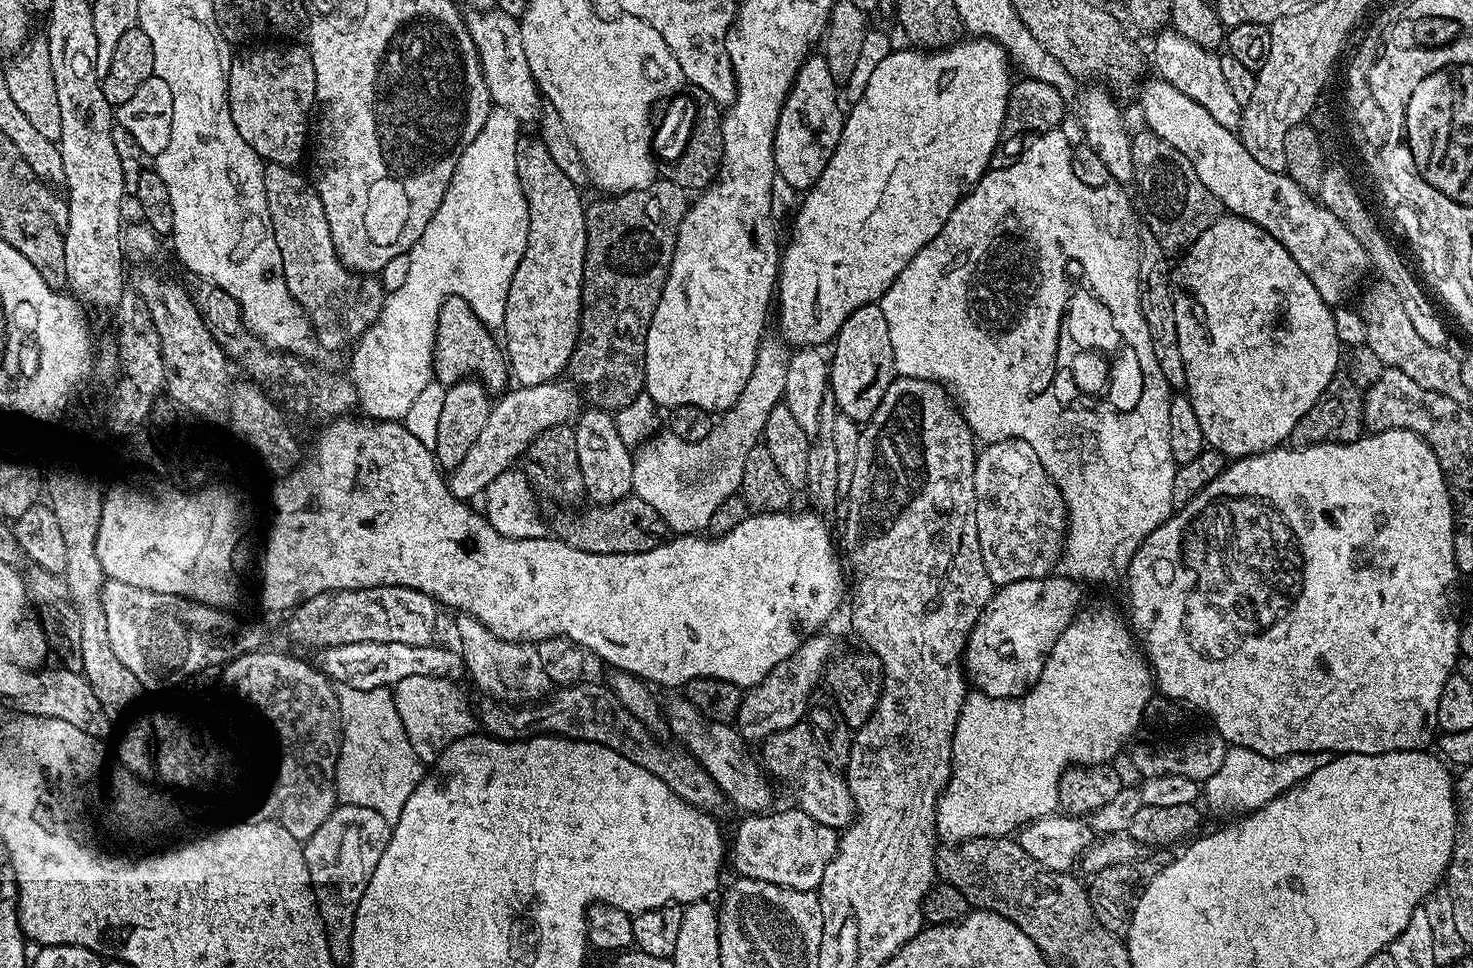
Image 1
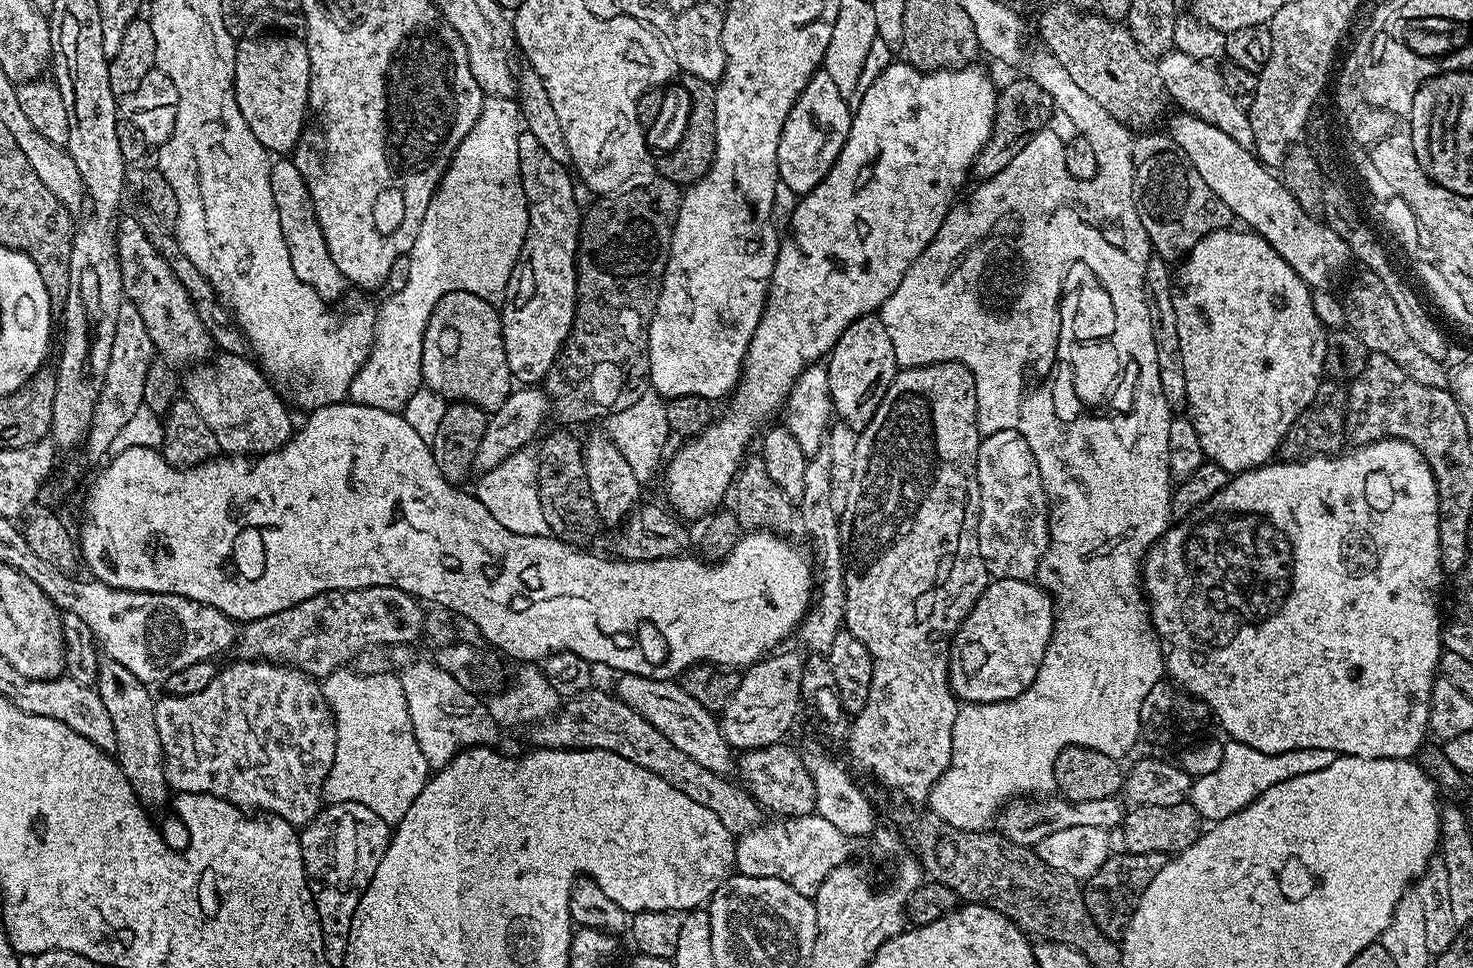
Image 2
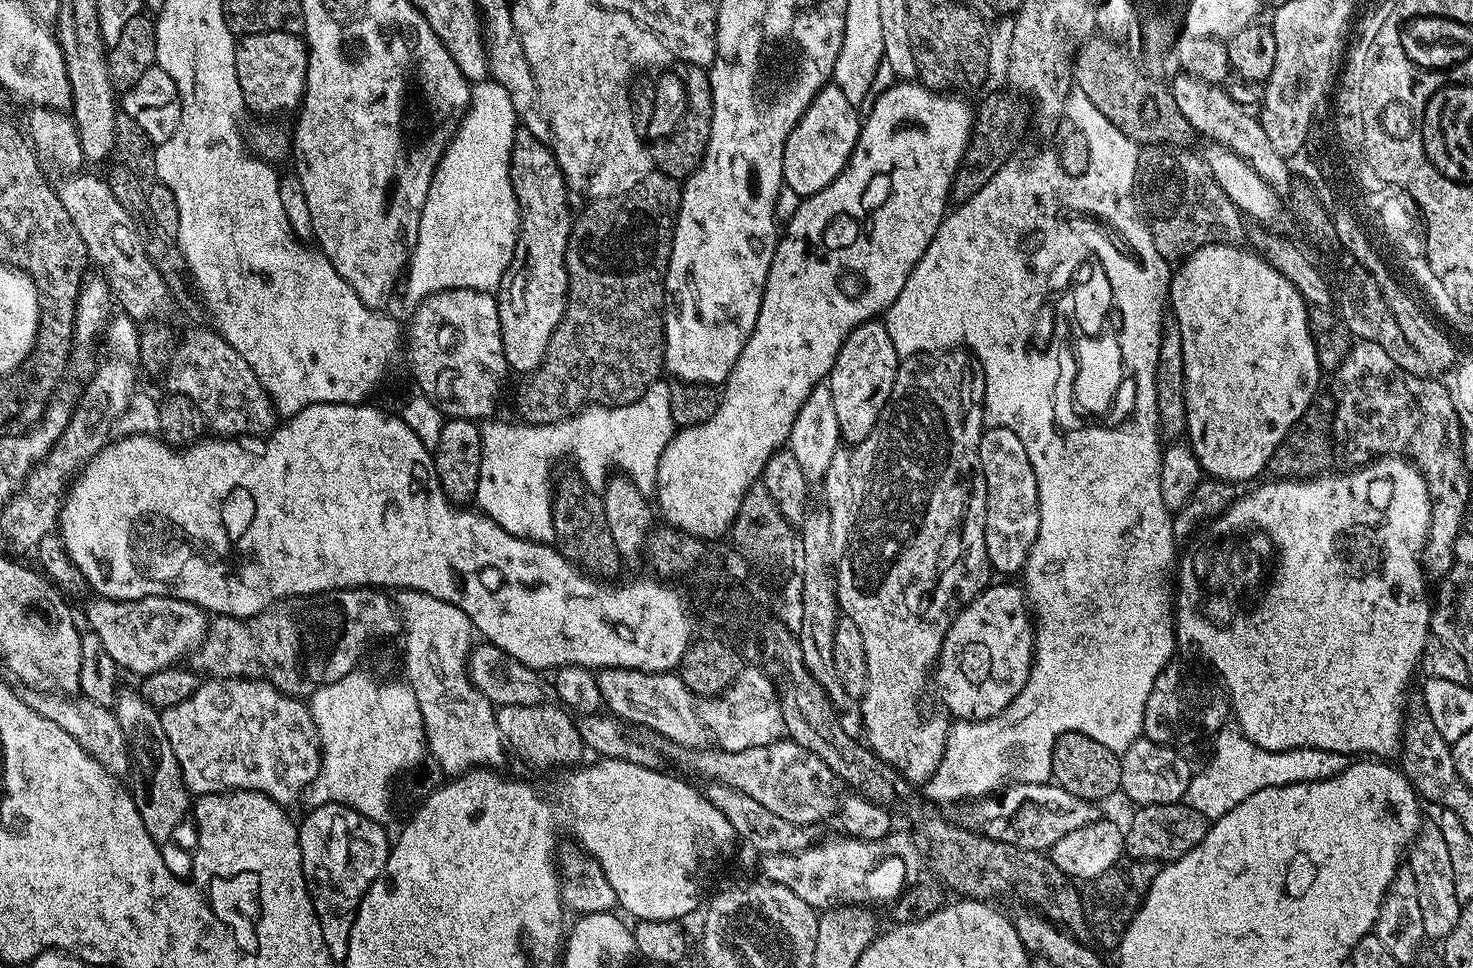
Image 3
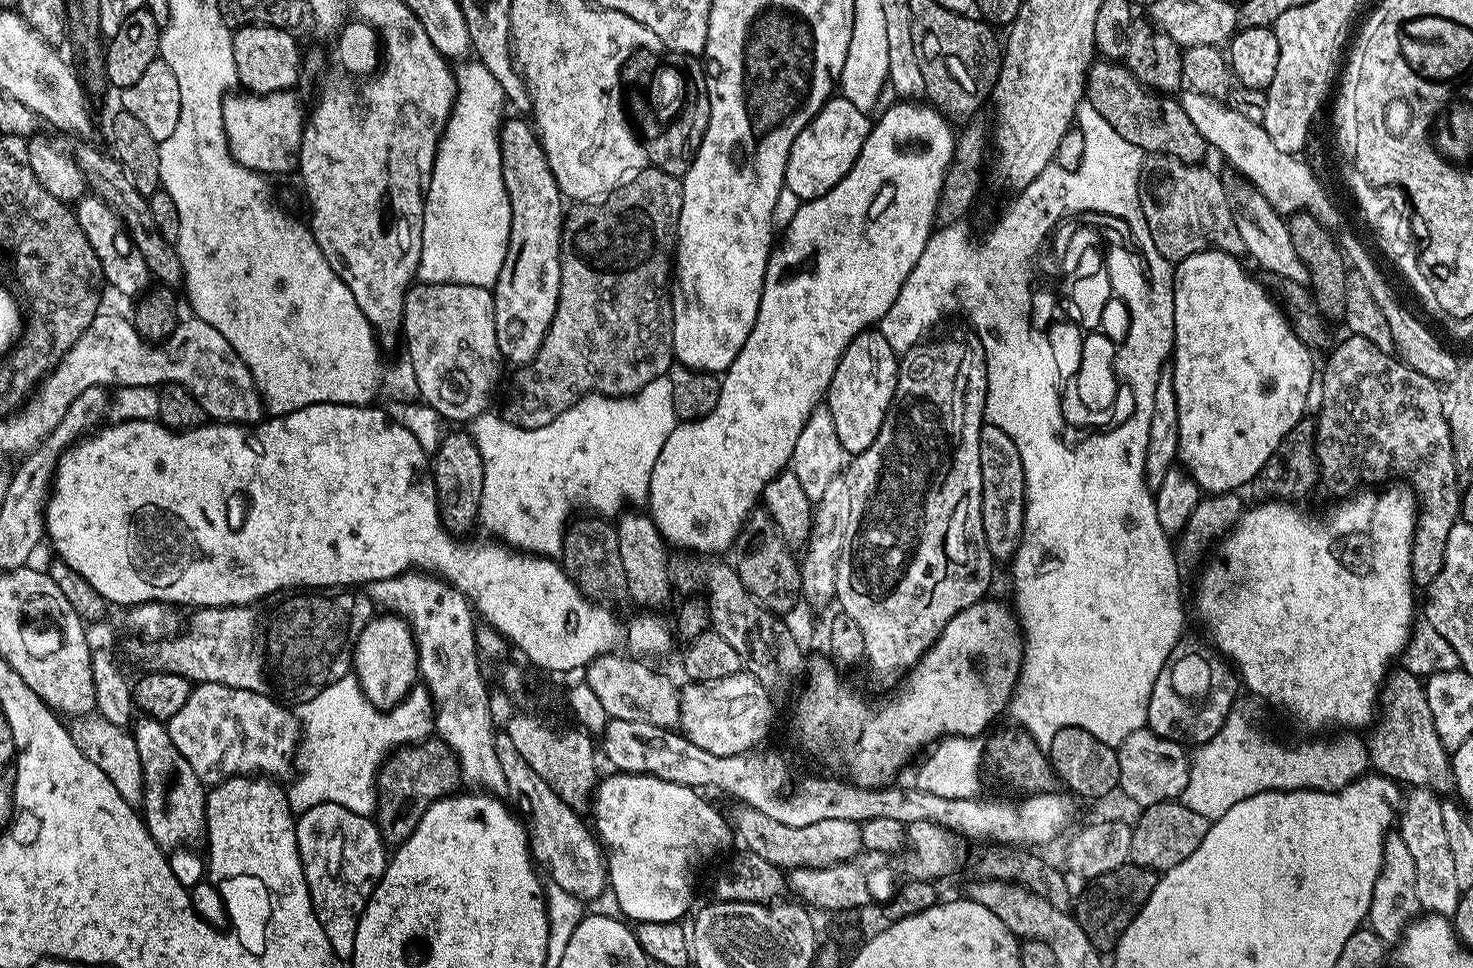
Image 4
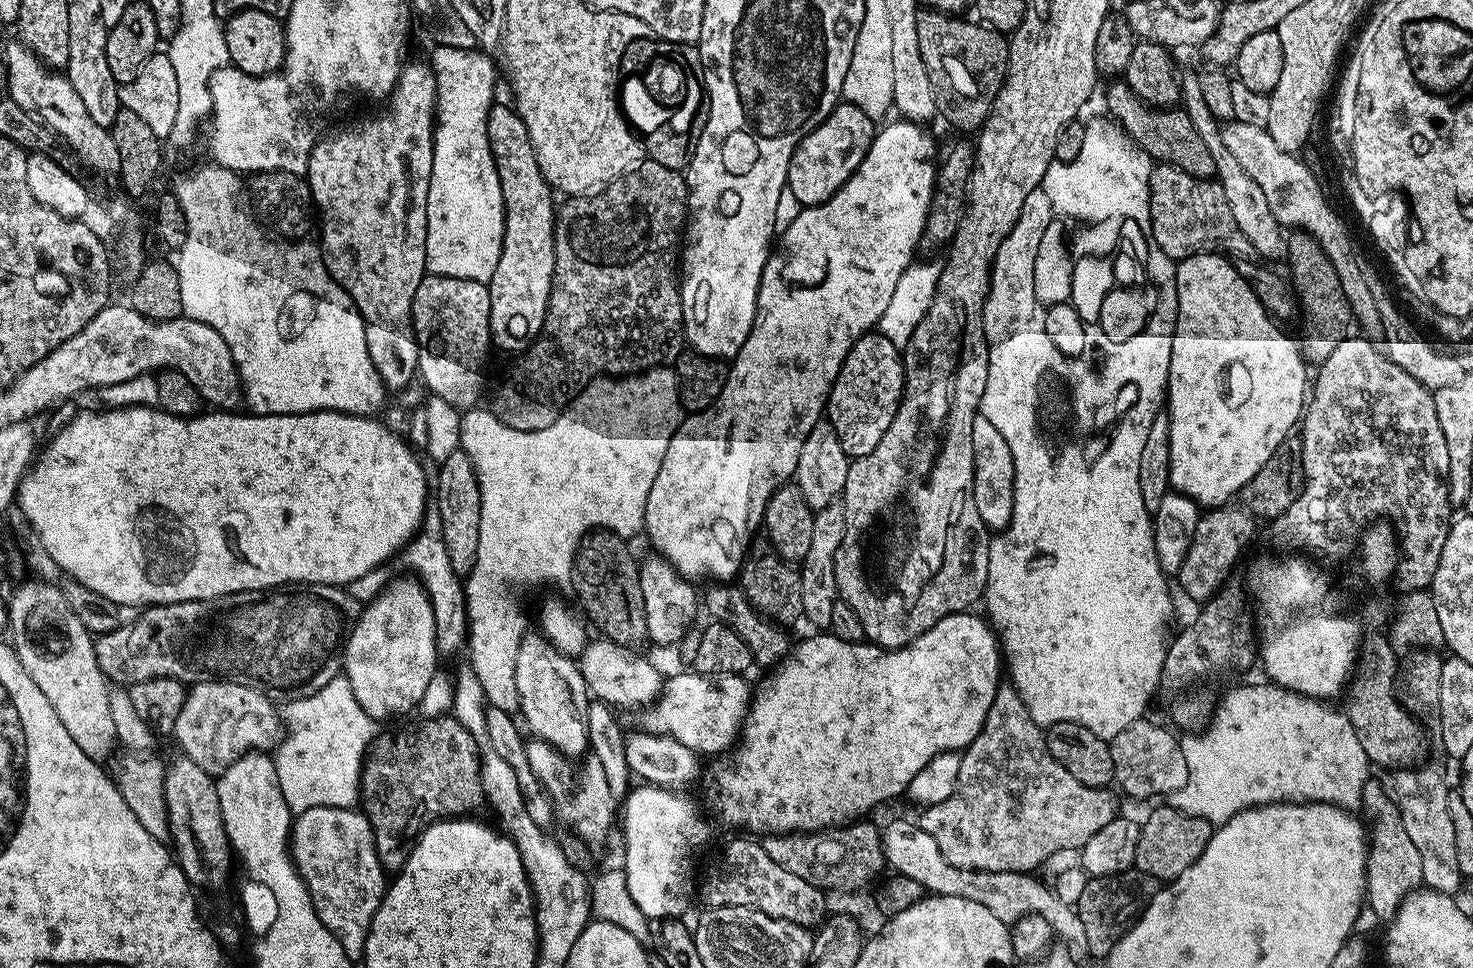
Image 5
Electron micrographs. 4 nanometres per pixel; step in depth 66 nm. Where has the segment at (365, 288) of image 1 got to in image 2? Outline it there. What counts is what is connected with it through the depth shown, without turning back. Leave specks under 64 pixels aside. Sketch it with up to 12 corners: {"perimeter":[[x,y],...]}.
{"perimeter":[[295,159],[270,170],[294,274],[326,302],[346,281],[334,266]]}

